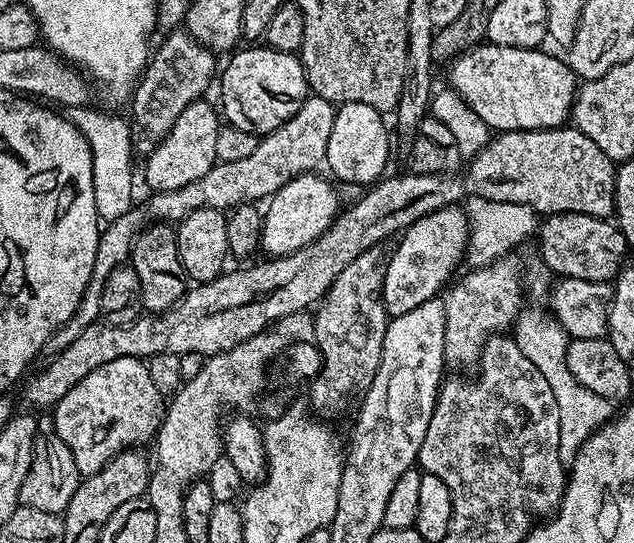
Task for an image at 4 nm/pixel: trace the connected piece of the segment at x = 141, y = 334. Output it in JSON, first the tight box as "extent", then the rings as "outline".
{"extent":[25,125,615,409],"outline":[[[572,125],[539,129],[538,131],[503,131],[496,137],[490,138],[488,146],[482,148],[477,155],[468,160],[464,168],[465,176],[461,173],[447,175],[393,175],[382,178],[372,184],[369,191],[358,203],[342,210],[330,226],[318,239],[311,241],[298,251],[289,255],[278,255],[266,258],[266,263],[257,263],[254,267],[245,267],[242,271],[230,270],[223,273],[212,283],[197,283],[186,290],[176,307],[160,313],[145,313],[125,325],[115,325],[98,321],[83,329],[83,333],[57,355],[48,360],[46,367],[25,387],[25,399],[33,407],[52,409],[59,400],[87,373],[99,369],[99,365],[107,365],[107,361],[119,361],[119,357],[135,357],[147,361],[155,353],[199,353],[203,356],[217,355],[220,351],[235,349],[243,341],[255,337],[261,331],[267,331],[273,324],[291,313],[309,311],[331,289],[335,277],[363,253],[363,249],[371,249],[371,245],[392,240],[392,235],[404,232],[419,217],[427,217],[444,207],[460,204],[466,196],[504,203],[526,203],[530,209],[542,216],[562,215],[563,213],[583,213],[596,219],[609,219],[615,211],[615,196],[613,185],[615,182],[615,164],[613,160],[591,141],[583,132]]]}

